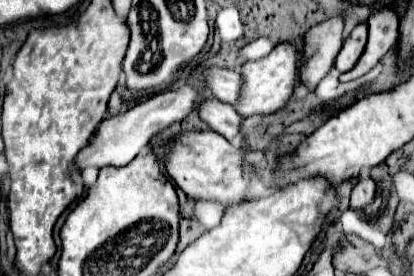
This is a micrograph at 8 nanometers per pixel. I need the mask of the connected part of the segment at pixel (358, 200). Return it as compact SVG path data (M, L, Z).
M362 177L358 181L358 185L352 189L352 199L350 199L350 207L360 211L364 209L372 199L374 199L374 193L376 193L376 183L370 179L370 177Z

